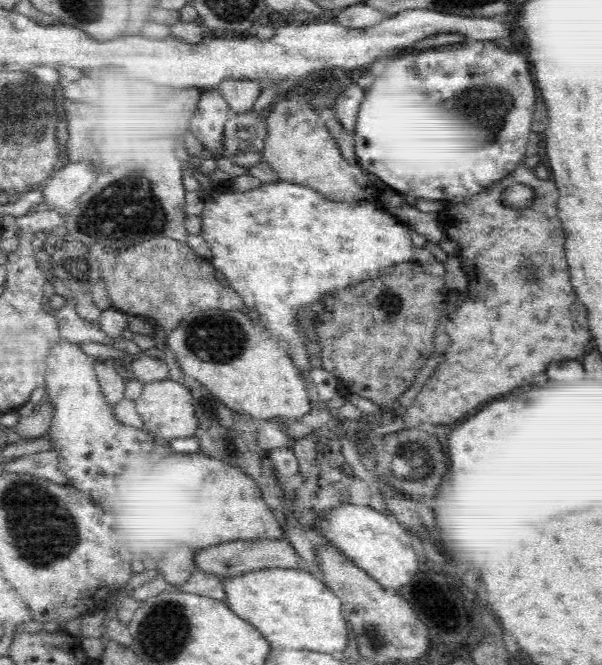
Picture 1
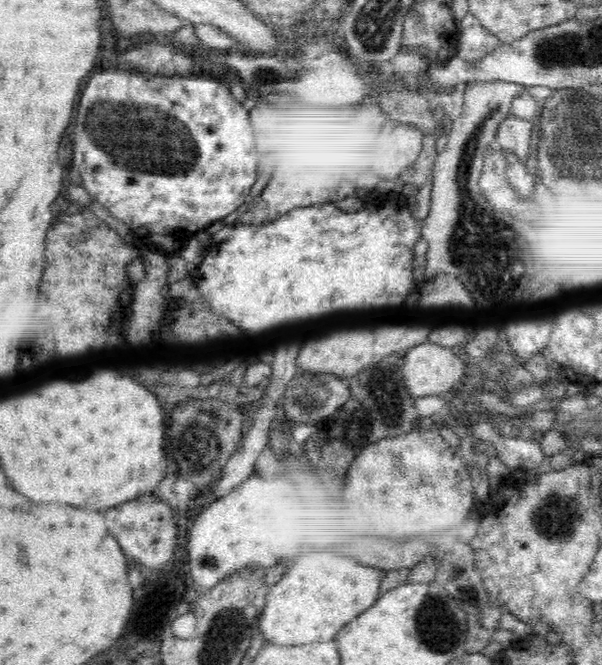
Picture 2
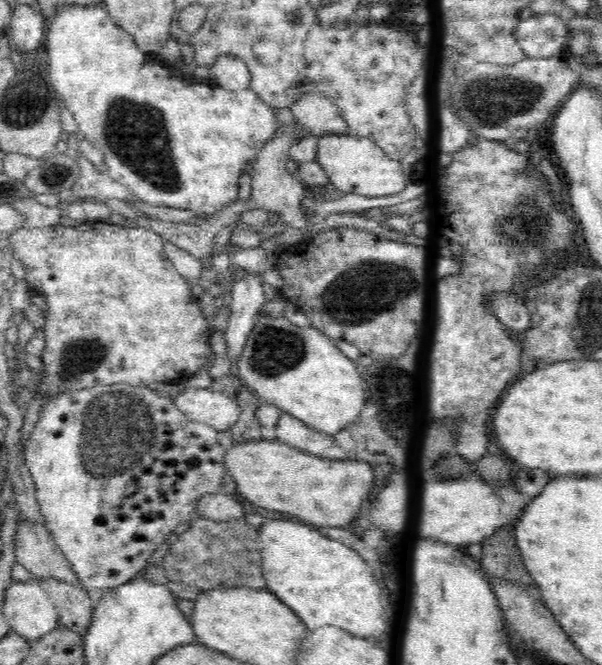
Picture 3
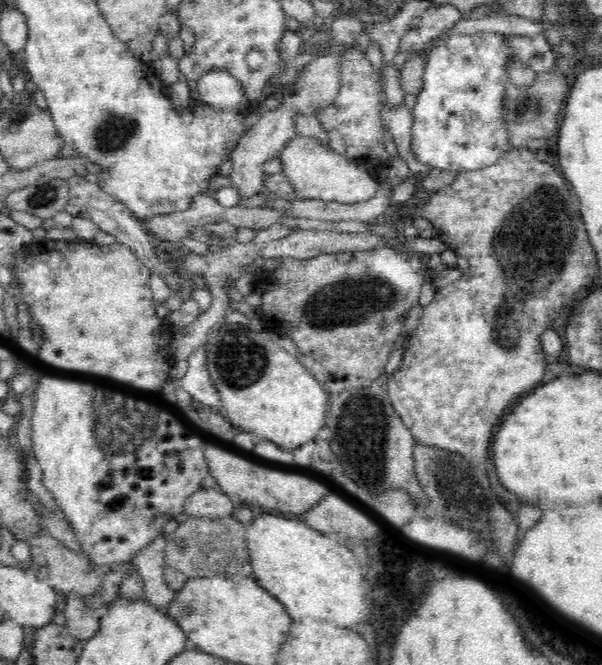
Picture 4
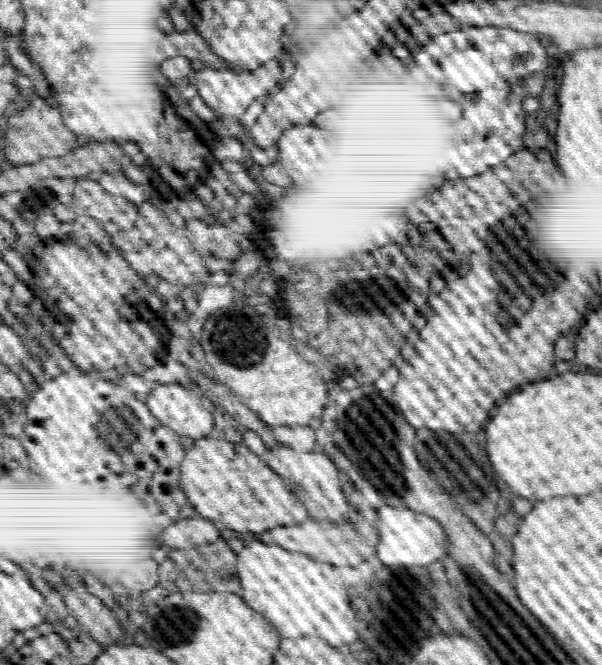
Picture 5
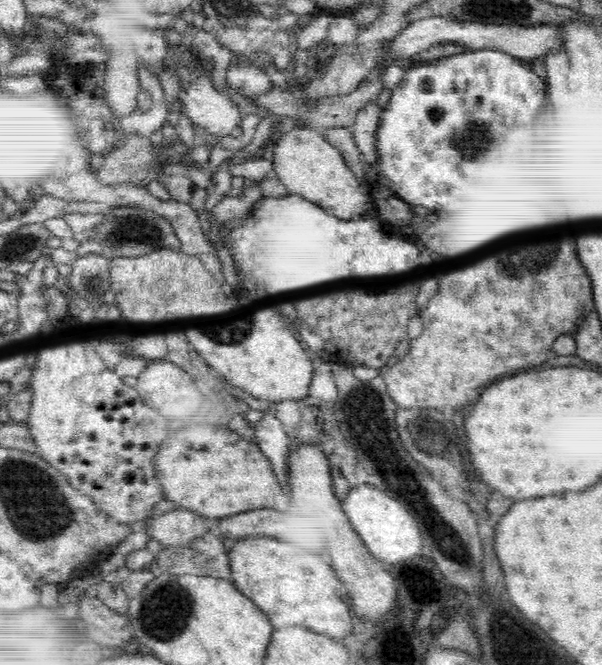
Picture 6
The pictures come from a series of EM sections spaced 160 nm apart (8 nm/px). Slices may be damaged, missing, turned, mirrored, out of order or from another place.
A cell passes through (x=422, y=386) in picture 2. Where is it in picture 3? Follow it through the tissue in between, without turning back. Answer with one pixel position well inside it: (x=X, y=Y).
(x=205, y=405)

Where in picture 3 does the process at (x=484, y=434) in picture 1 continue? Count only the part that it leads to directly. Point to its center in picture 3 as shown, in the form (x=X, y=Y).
(x=576, y=416)

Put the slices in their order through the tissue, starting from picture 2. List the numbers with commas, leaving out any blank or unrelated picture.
2, 1, 6, 5, 4, 3

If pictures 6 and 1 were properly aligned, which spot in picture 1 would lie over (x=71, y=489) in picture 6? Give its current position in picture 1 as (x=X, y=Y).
(x=74, y=505)

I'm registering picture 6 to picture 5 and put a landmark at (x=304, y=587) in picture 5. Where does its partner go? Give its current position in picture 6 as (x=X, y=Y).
(x=301, y=571)

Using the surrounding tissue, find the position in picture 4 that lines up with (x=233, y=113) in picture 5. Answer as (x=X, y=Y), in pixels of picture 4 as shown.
(x=229, y=122)

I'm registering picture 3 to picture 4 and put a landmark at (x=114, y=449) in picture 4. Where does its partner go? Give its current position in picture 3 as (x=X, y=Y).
(x=113, y=466)

